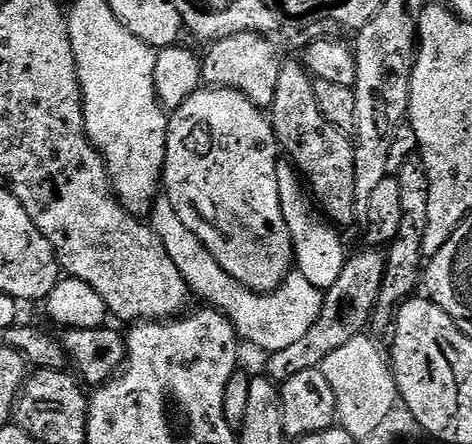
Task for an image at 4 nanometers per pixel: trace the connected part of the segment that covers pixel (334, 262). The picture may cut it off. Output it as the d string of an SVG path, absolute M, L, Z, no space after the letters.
M277 164L276 170L278 171L278 203L282 203L282 219L286 219L286 227L290 227L295 268L306 275L306 279L314 283L314 287L326 291L334 287L338 275L342 275L342 267L346 260L344 241L340 238L341 230L322 216L305 182L291 164Z

